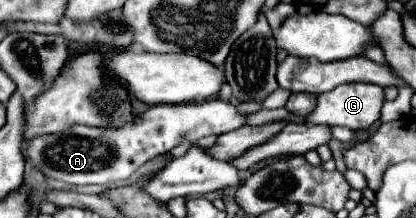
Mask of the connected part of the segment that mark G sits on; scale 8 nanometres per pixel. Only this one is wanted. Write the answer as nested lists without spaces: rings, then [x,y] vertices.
[[[354,82],[354,84],[342,84],[336,86],[330,92],[324,92],[318,96],[316,110],[306,116],[310,124],[326,124],[326,126],[346,126],[350,130],[364,130],[370,128],[380,118],[380,108],[384,104],[384,88]]]

